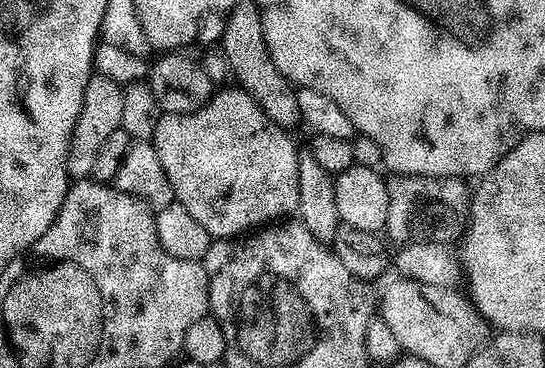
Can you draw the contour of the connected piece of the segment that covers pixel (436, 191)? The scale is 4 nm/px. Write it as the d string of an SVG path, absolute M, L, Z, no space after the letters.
M394 174L386 178L386 187L388 188L388 220L385 233L390 234L394 244L408 242L450 244L453 243L454 237L457 239L463 233L472 197L471 187L463 179Z

